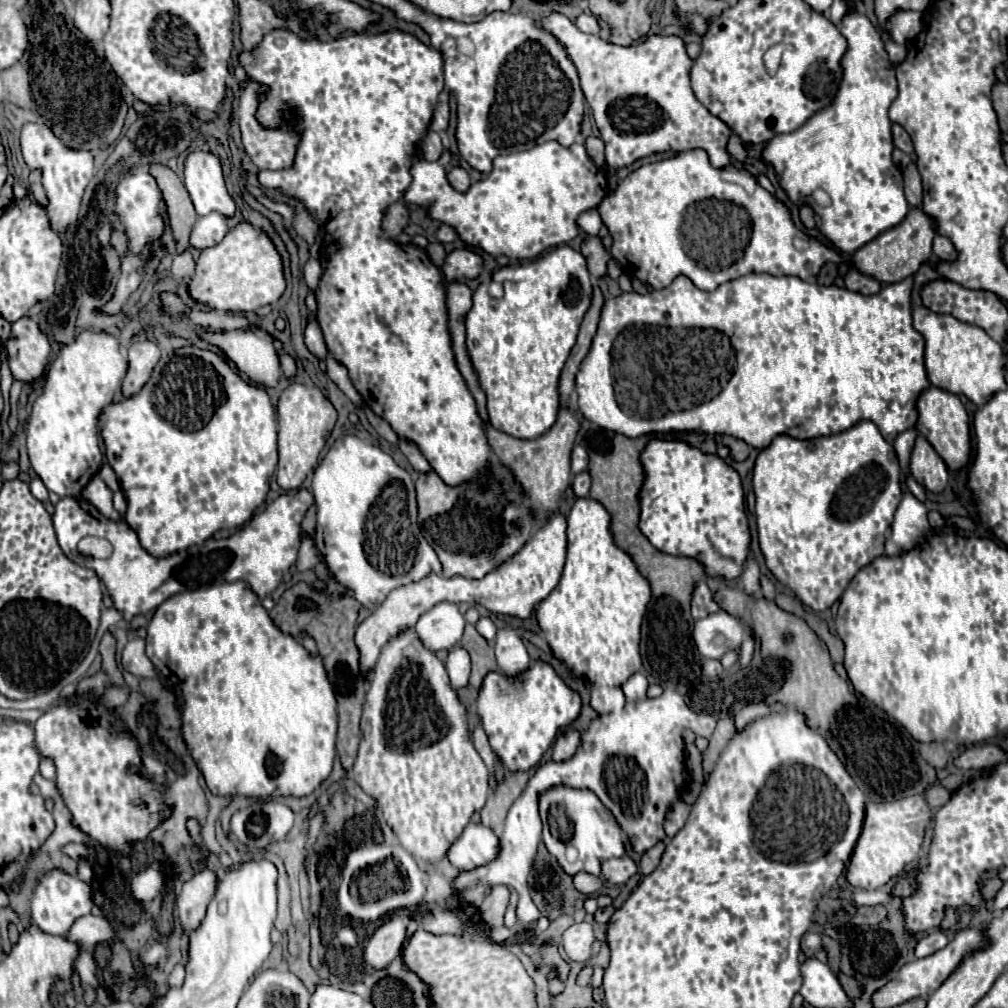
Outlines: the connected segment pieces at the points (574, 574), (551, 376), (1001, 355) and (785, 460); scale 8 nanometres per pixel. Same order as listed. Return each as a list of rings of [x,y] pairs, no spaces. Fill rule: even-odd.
[[[578,498],[566,518],[566,564],[558,586],[536,606],[538,626],[556,660],[568,666],[574,676],[586,678],[592,686],[598,682],[612,682],[622,686],[632,674],[642,669],[642,658],[638,652],[640,631],[650,600],[650,584],[638,574],[632,558],[614,546],[610,538],[610,514],[600,502],[592,498]]]
[[[558,246],[528,264],[504,266],[492,274],[492,280],[504,286],[504,298],[482,298],[482,284],[476,288],[472,294],[472,308],[466,314],[466,346],[480,386],[488,398],[490,424],[514,438],[532,440],[542,436],[556,422],[558,378],[576,344],[580,322],[592,304],[592,282],[586,260],[570,246]]]
[[[912,298],[914,328],[926,340],[926,374],[932,386],[952,394],[964,394],[976,406],[984,406],[996,392],[1006,388],[1006,350],[1002,344],[992,340],[980,326],[972,326],[956,320],[948,314],[934,314]]]
[[[868,420],[840,434],[812,440],[780,434],[758,454],[752,482],[756,492],[758,540],[766,566],[780,584],[790,588],[802,604],[816,612],[830,608],[842,596],[850,578],[884,554],[886,532],[902,498],[896,452]]]

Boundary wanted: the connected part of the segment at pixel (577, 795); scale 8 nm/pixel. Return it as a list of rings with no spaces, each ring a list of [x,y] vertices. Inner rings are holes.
[[[552,786],[550,790],[540,794],[540,800],[552,800],[556,804],[564,804],[566,814],[570,814],[570,820],[574,824],[574,834],[566,842],[554,842],[554,838],[542,840],[550,854],[556,856],[562,870],[570,876],[584,870],[594,876],[600,876],[600,862],[608,858],[620,858],[624,856],[624,844],[622,844],[622,832],[618,822],[614,822],[614,816],[596,794],[588,788],[570,788],[570,786]],[[544,796],[544,798],[542,798]]]

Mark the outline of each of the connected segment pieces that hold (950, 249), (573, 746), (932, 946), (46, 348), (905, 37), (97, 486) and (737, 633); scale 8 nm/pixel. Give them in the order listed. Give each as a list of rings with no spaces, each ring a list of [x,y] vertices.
[[[940,234],[934,236],[932,252],[934,252],[936,258],[942,258],[942,260],[954,260],[954,246],[952,246],[952,242],[950,242],[946,236],[940,236]]]
[[[570,728],[566,730],[564,734],[560,734],[552,746],[552,760],[554,762],[562,762],[562,760],[568,760],[576,754],[580,746],[580,732]]]
[[[940,930],[930,932],[930,934],[926,934],[924,938],[918,940],[918,944],[916,944],[916,948],[914,948],[914,956],[916,956],[916,958],[930,956],[930,954],[934,954],[936,950],[940,950],[942,946],[946,946],[946,942],[948,942],[948,938],[946,938],[946,934],[942,934]]]
[[[20,318],[12,324],[12,336],[6,344],[8,364],[14,380],[32,384],[50,364],[50,342],[30,318]]]
[[[896,12],[886,20],[886,30],[896,44],[908,44],[922,30],[922,12]]]
[[[94,476],[94,478],[88,482],[88,486],[82,490],[82,498],[84,498],[86,502],[94,504],[108,520],[118,522],[118,520],[122,518],[122,516],[114,510],[114,506],[112,506],[110,488],[108,488],[98,476]]]
[[[724,610],[696,620],[692,630],[692,642],[704,658],[720,658],[728,650],[736,650],[742,638],[744,626]]]

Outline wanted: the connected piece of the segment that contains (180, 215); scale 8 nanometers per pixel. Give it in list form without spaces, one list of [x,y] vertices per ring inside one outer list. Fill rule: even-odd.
[[[162,164],[150,166],[150,174],[156,178],[156,182],[162,190],[168,222],[170,222],[174,242],[176,242],[176,252],[182,254],[190,246],[188,236],[190,236],[190,230],[196,222],[196,212],[194,212],[192,200],[186,194],[182,180],[168,166],[162,166]]]

